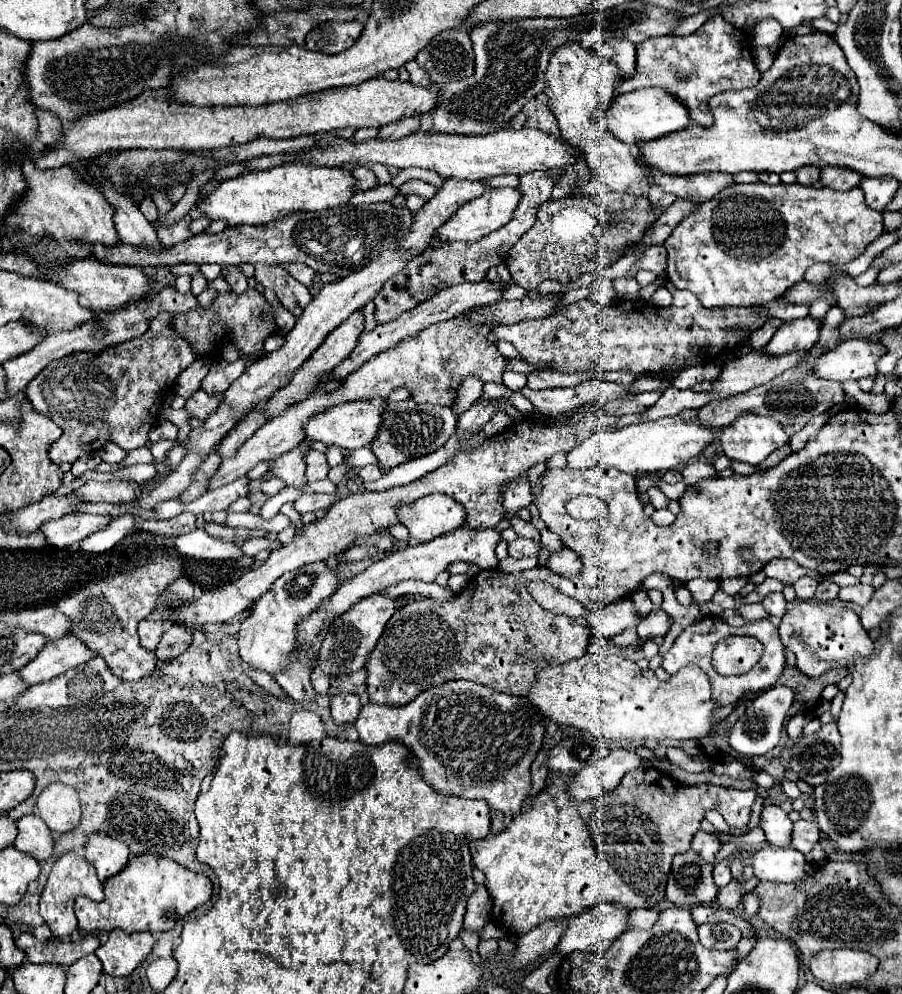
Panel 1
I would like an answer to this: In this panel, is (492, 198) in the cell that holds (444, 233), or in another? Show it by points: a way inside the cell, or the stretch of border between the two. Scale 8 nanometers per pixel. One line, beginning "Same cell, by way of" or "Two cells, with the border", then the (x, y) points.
Same cell, by way of (449, 227), (489, 222)

